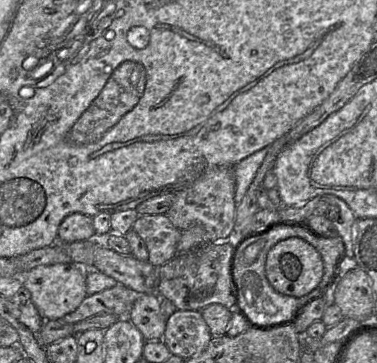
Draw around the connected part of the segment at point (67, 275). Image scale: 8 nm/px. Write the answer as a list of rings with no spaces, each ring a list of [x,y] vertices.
[[[74,263],[39,265],[21,276],[32,302],[44,320],[59,320],[75,311],[87,296],[85,269]]]

